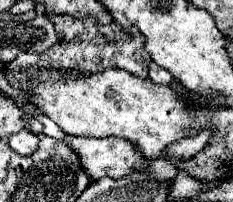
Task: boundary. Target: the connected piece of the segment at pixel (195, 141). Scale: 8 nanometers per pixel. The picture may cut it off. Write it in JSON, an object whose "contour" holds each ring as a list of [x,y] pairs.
{"contour":[[[199,132],[199,136],[195,136],[195,138],[185,138],[173,146],[169,146],[169,154],[177,156],[177,158],[191,158],[199,150],[203,150],[203,146],[209,142],[209,138],[211,138],[211,132]]]}

